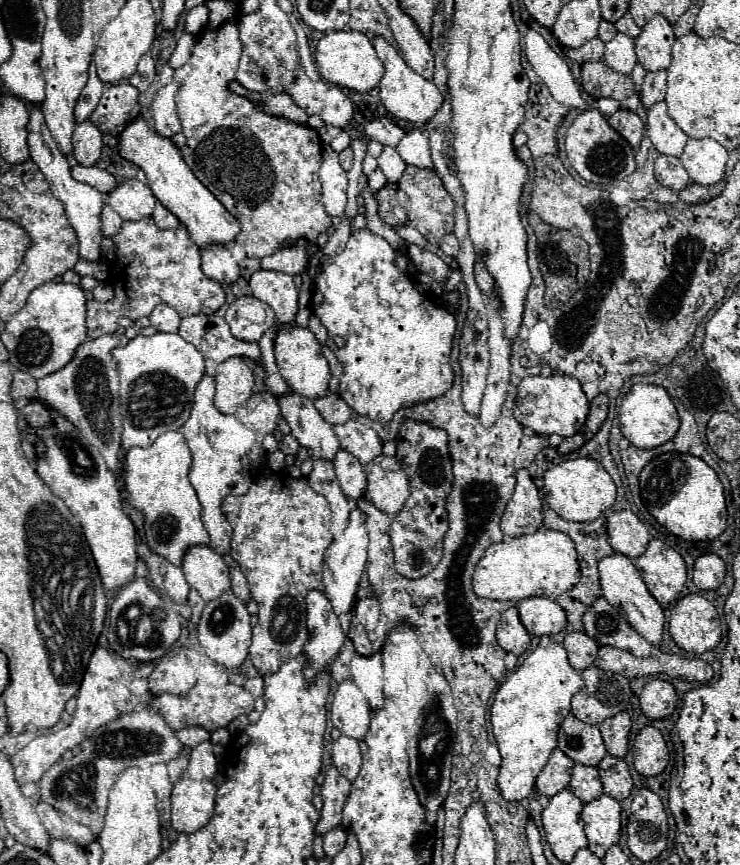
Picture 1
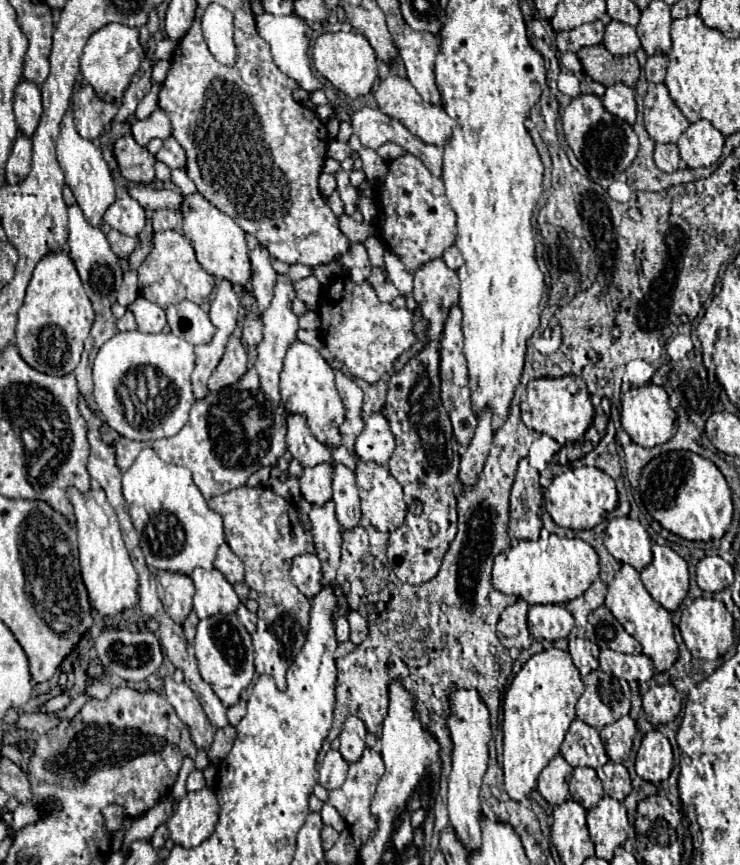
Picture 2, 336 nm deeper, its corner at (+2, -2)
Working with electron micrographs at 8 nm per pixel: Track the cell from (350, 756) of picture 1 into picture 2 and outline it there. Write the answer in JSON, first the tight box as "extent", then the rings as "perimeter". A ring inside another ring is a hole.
{"extent":[318,750,348,790],"perimeter":[[[330,750],[324,756],[324,762],[322,762],[318,774],[320,774],[318,782],[326,790],[340,788],[344,784],[344,780],[346,780],[346,774],[348,774],[348,762],[344,760],[344,756],[338,750]]]}

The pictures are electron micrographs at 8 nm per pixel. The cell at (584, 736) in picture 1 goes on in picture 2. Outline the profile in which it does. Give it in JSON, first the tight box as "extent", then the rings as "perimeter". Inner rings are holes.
{"extent":[560,718,608,770],"perimeter":[[[578,718],[570,724],[570,730],[566,732],[560,754],[566,758],[566,762],[572,768],[588,766],[588,768],[598,770],[608,762],[598,730],[584,724]]]}

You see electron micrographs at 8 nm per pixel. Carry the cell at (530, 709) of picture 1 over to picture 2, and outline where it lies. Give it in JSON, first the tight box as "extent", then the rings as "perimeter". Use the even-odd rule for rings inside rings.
{"extent":[504,648,584,802],"perimeter":[[[548,648],[534,654],[514,676],[504,702],[504,792],[520,802],[526,798],[540,776],[542,768],[558,754],[564,734],[568,732],[570,722],[576,718],[574,706],[584,692],[584,684],[580,680],[580,672],[572,664],[568,652],[558,648]]]}

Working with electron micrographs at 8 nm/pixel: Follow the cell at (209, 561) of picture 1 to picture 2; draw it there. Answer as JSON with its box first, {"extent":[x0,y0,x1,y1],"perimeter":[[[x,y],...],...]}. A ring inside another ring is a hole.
{"extent":[192,568,240,618],"perimeter":[[[196,568],[192,572],[192,580],[196,586],[194,606],[198,618],[236,612],[240,598],[236,596],[232,584],[226,580],[226,576],[220,570]]]}

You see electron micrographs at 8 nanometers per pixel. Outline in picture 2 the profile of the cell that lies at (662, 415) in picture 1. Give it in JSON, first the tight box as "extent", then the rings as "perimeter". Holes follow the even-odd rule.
{"extent":[622,384,676,448],"perimeter":[[[646,384],[628,390],[622,396],[622,428],[628,432],[632,442],[646,448],[668,442],[676,434],[676,412],[668,404],[666,390],[656,384]]]}

